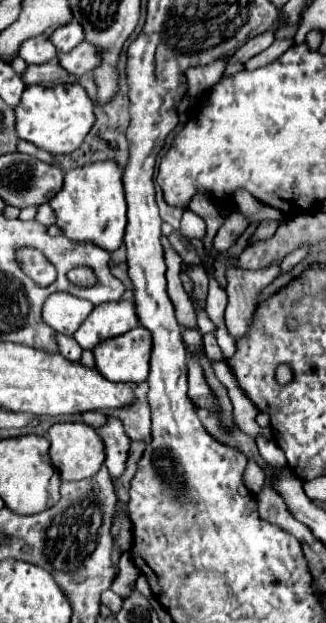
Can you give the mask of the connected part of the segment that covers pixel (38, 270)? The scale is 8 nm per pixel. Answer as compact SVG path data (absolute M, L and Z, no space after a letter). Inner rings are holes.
M31 247L17 249L17 263L21 271L41 287L47 287L55 281L55 267L47 261L47 257L39 249Z

